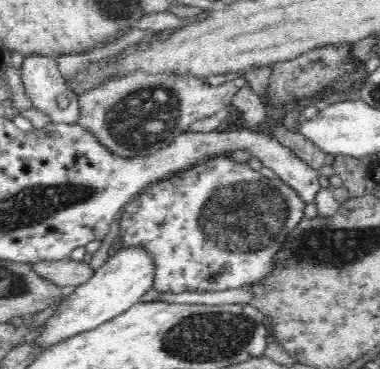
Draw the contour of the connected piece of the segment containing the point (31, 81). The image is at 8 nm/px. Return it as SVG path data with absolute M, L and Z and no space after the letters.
M29 53L22 62L20 70L25 91L33 102L33 107L51 117L51 123L77 125L81 118L81 107L79 107L79 97L75 91L68 88L68 84L63 79L57 69L57 61L53 57L39 55L39 53Z

